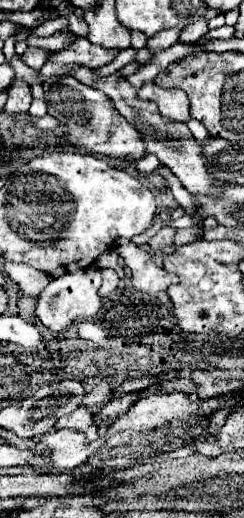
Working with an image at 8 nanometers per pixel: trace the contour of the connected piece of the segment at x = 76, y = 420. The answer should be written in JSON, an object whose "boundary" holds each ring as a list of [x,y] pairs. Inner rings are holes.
{"boundary":[[[79,406],[75,412],[63,416],[57,420],[55,424],[57,430],[63,430],[63,428],[71,428],[71,430],[79,430],[87,436],[87,440],[93,440],[99,436],[97,432],[97,426],[95,426],[95,420],[93,420],[93,414],[85,408],[85,406]]]}

